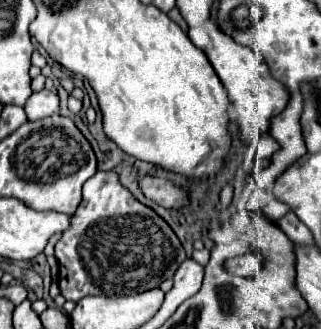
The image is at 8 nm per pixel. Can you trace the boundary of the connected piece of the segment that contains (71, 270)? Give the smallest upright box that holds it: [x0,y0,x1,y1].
[54,170,186,302]

